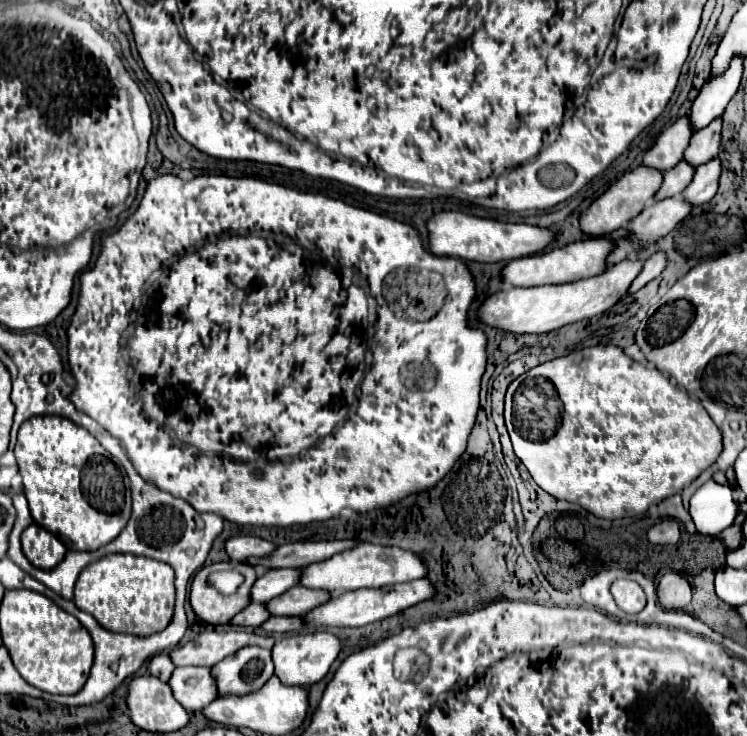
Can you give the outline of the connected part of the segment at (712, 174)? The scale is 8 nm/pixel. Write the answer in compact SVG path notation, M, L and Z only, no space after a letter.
M718 156L714 160L708 160L708 164L702 164L700 168L696 168L694 180L684 190L682 198L688 200L688 202L692 202L694 206L710 202L716 196L716 192L718 192L720 172L722 172L722 162L720 162Z

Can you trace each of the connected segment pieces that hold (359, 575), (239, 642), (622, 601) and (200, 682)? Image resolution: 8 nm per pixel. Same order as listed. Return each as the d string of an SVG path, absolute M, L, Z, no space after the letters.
M360 544L352 550L344 550L328 560L310 564L304 568L300 584L306 588L320 588L328 592L358 590L358 588L384 588L388 584L410 582L428 576L428 566L420 556L398 546L378 546L378 544Z
M228 630L228 632L202 632L198 638L178 646L170 652L176 666L214 666L226 656L234 654L244 646L272 648L274 638L268 634L256 634L252 630Z
M616 580L612 584L612 596L614 596L618 608L628 614L640 612L646 604L644 590L634 580Z
M176 668L170 682L174 698L188 710L202 710L212 700L216 700L216 680L212 680L212 668Z

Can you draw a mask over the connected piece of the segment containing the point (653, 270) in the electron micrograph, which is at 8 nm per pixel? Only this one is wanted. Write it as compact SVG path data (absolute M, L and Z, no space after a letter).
M654 252L654 254L646 260L640 276L632 282L630 292L636 292L636 290L640 290L644 284L648 284L650 280L658 278L658 276L662 274L662 270L666 268L666 264L668 264L668 256L666 256L664 252Z

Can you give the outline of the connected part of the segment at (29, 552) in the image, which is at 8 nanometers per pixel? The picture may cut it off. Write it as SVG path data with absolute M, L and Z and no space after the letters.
M32 524L22 532L22 550L28 562L42 570L56 568L56 564L60 564L66 556L62 540L38 524Z

